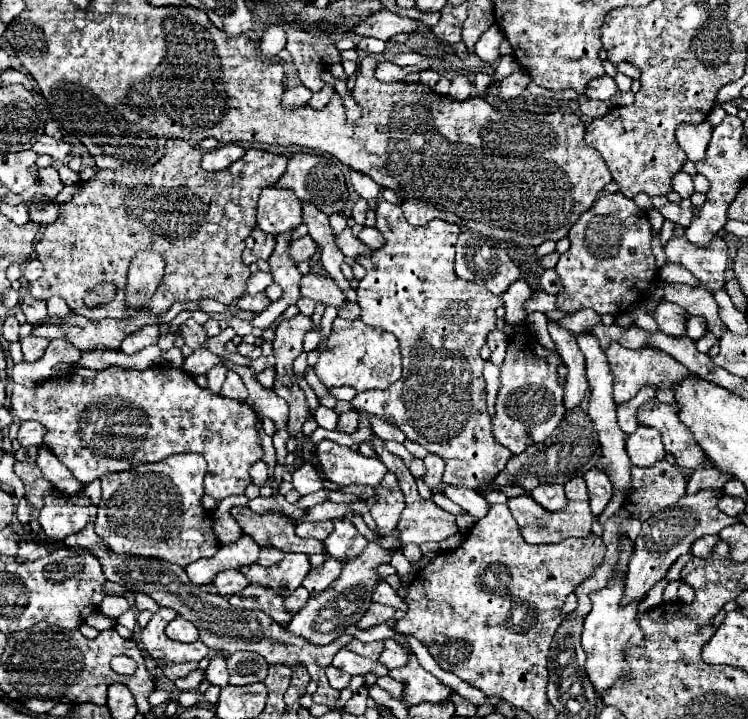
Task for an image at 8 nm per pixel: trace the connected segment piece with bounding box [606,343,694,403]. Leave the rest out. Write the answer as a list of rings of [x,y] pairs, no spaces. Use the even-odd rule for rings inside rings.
[[[612,343],[606,351],[608,363],[612,367],[612,377],[614,377],[614,401],[624,403],[630,401],[642,387],[654,385],[658,389],[672,389],[678,387],[684,379],[694,377],[682,363],[672,359],[664,351],[656,351],[656,347],[642,347],[642,349],[626,349],[620,343]]]

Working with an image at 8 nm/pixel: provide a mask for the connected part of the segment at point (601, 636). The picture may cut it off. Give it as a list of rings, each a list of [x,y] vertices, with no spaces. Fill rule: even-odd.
[[[624,539],[622,547],[620,547],[618,569],[604,589],[590,595],[592,611],[586,615],[586,621],[584,621],[584,631],[582,631],[582,649],[586,653],[586,667],[584,669],[588,673],[592,687],[596,689],[598,697],[602,697],[604,691],[608,691],[616,681],[628,679],[630,665],[624,661],[626,649],[628,647],[640,647],[640,643],[644,643],[644,635],[642,635],[642,631],[636,623],[636,615],[638,615],[636,603],[630,603],[626,607],[620,605],[620,599],[624,595],[624,581],[626,581],[624,573],[628,569],[632,549],[634,549],[632,541]]]

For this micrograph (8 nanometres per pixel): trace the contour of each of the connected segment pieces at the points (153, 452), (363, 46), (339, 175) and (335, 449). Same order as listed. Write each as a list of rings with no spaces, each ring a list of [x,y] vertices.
[[[156,365],[156,369],[146,371],[112,366],[99,371],[92,379],[48,379],[34,389],[14,385],[10,407],[14,417],[20,421],[34,419],[46,427],[44,445],[48,445],[48,449],[80,483],[90,483],[106,473],[128,471],[140,463],[154,463],[174,453],[200,453],[208,463],[204,479],[206,495],[220,501],[224,497],[244,493],[244,489],[252,483],[248,473],[250,465],[260,461],[264,455],[256,429],[258,415],[250,405],[222,395],[212,395],[208,389],[198,387],[188,373],[168,365]]]
[[[366,37],[366,39],[362,39],[362,41],[356,45],[356,49],[358,49],[360,53],[364,53],[364,55],[378,55],[378,53],[384,51],[384,47],[386,47],[384,41],[372,39],[372,37]]]
[[[296,153],[294,157],[288,159],[288,169],[282,175],[282,179],[276,183],[280,189],[292,189],[294,195],[300,201],[310,201],[316,205],[322,213],[332,215],[332,213],[342,213],[344,203],[348,199],[348,185],[346,185],[346,175],[348,169],[334,157],[330,155],[314,155],[314,153]]]
[[[328,439],[316,445],[316,455],[324,469],[324,475],[340,487],[354,483],[376,487],[386,473],[386,467],[376,457],[364,457],[350,447],[338,445]]]

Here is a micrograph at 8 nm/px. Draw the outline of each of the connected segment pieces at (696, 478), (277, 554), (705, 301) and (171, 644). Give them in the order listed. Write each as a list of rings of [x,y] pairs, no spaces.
[[[698,467],[692,477],[688,479],[688,489],[686,493],[698,493],[700,489],[722,489],[724,483],[730,479],[732,475],[724,473],[724,471],[716,471],[714,467]]]
[[[262,547],[260,549],[260,559],[258,559],[258,565],[264,565],[264,567],[270,567],[270,565],[274,565],[274,563],[278,563],[280,559],[284,557],[284,553],[282,551],[278,551],[278,549],[274,549],[274,547]]]
[[[666,283],[664,285],[664,301],[672,301],[684,307],[690,315],[702,315],[708,321],[708,331],[720,339],[726,331],[724,323],[718,317],[718,303],[714,301],[712,293],[704,287],[690,287],[680,283]]]
[[[162,607],[162,609],[152,617],[152,621],[140,631],[140,641],[142,641],[148,657],[152,657],[152,659],[156,661],[156,667],[164,667],[164,665],[170,665],[170,663],[200,661],[200,659],[204,659],[206,653],[208,653],[208,647],[206,647],[202,641],[194,641],[192,645],[188,645],[188,643],[176,643],[176,641],[172,641],[172,639],[168,639],[168,637],[164,635],[164,627],[166,627],[174,617],[176,617],[176,611],[174,611],[174,609]]]

